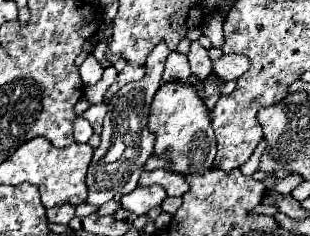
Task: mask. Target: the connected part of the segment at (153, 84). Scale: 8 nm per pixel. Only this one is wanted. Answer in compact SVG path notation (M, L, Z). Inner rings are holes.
M158 43L156 49L148 55L146 61L146 75L138 81L138 83L130 83L126 87L122 87L110 101L108 101L108 113L104 117L104 131L102 131L102 143L100 147L94 151L94 157L90 161L88 167L88 175L86 175L86 185L88 185L88 197L86 203L92 205L104 205L106 201L110 201L116 193L120 193L120 189L126 185L126 181L130 179L130 175L146 163L146 159L152 155L154 151L154 133L150 133L146 121L148 121L148 113L150 113L150 103L154 93L158 91L158 87L162 85L162 71L164 71L164 61L168 57L170 49L166 47L166 43ZM112 147L118 147L122 151L118 151L118 159L110 159L110 151Z

